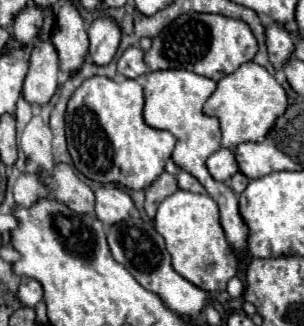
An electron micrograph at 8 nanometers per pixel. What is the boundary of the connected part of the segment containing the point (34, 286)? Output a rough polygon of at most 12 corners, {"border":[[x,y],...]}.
{"border":[[22,278],[18,298],[24,306],[34,308],[42,300],[42,284]]}

